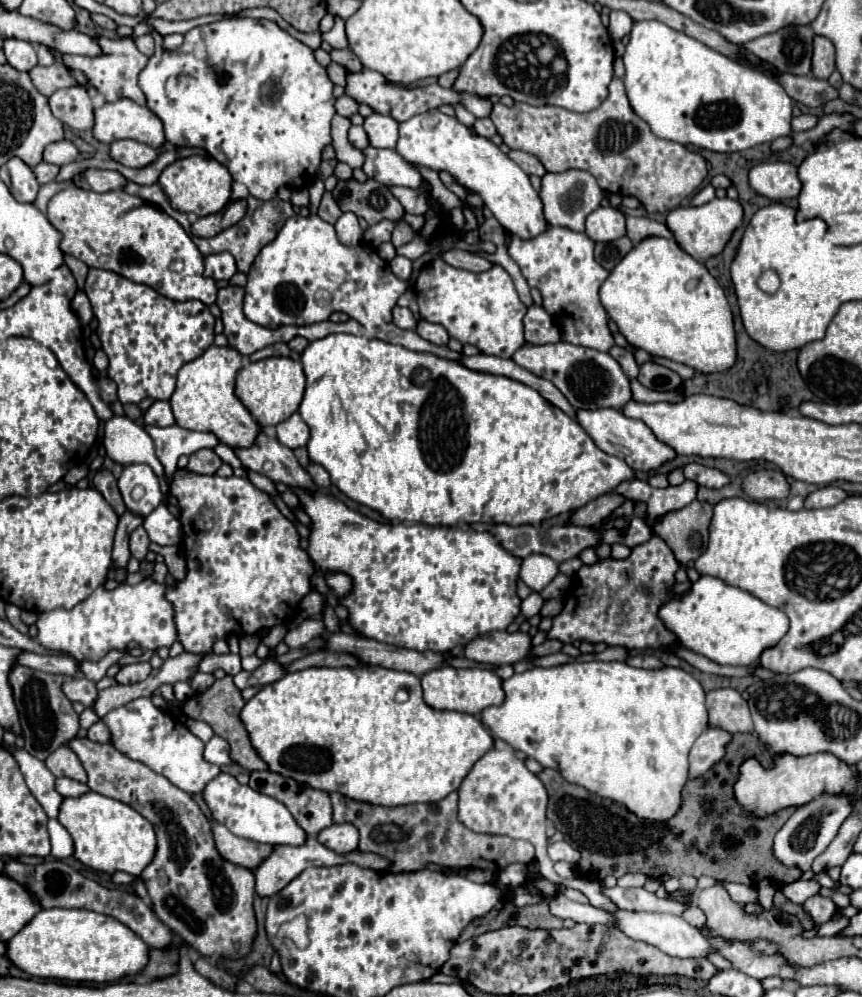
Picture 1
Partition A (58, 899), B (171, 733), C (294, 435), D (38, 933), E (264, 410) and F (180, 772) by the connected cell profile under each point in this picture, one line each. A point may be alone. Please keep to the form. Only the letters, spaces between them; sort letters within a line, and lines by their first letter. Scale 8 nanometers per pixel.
A
B F
C
D
E

